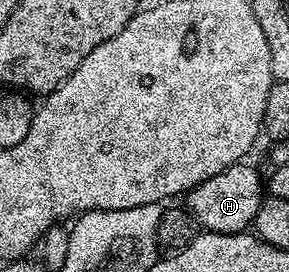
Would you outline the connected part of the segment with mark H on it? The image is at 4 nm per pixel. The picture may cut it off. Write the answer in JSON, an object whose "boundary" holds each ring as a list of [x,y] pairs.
{"boundary":[[[240,161],[235,166],[217,173],[217,177],[209,177],[209,181],[201,181],[185,196],[186,210],[191,212],[196,224],[203,231],[215,231],[218,235],[238,235],[252,226],[265,202],[265,183],[246,162]]]}

